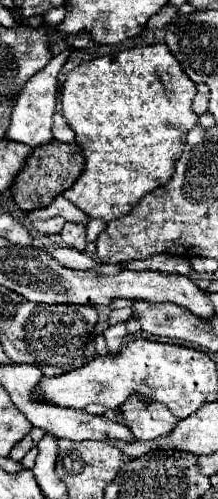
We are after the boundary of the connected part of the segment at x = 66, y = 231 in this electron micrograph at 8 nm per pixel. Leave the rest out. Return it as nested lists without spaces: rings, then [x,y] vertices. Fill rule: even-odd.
[[[65,223],[63,231],[59,233],[63,243],[67,247],[73,247],[73,249],[79,249],[79,251],[85,251],[87,247],[87,241],[85,241],[85,227],[83,225],[75,225],[75,223]]]

